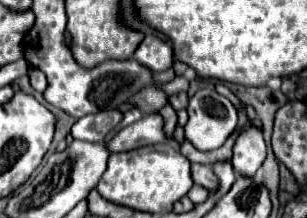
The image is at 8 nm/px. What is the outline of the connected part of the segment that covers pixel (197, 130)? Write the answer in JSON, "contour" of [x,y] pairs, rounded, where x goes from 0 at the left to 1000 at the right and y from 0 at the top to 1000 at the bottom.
{"contour":[[[655,404],[642,413],[609,486],[616,514],[616,560],[603,569],[603,633],[622,642],[622,661],[642,688],[700,688],[713,679],[772,587],[772,505],[765,486],[720,431],[707,431],[694,404]]]}

